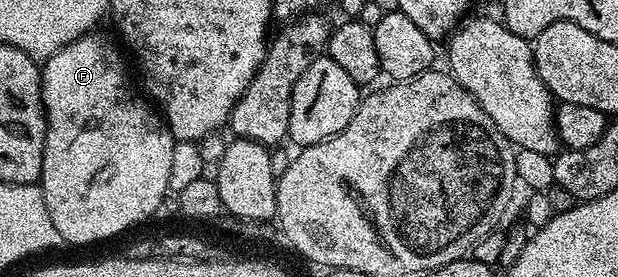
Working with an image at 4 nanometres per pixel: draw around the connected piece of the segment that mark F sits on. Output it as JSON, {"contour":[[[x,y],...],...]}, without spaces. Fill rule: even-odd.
{"contour":[[[90,32],[59,48],[59,52],[44,59],[41,66],[45,147],[39,185],[51,216],[54,235],[73,246],[101,242],[139,225],[160,208],[165,194],[170,193],[171,152],[175,139],[158,111],[129,87],[120,52],[107,39],[97,36]]]}

